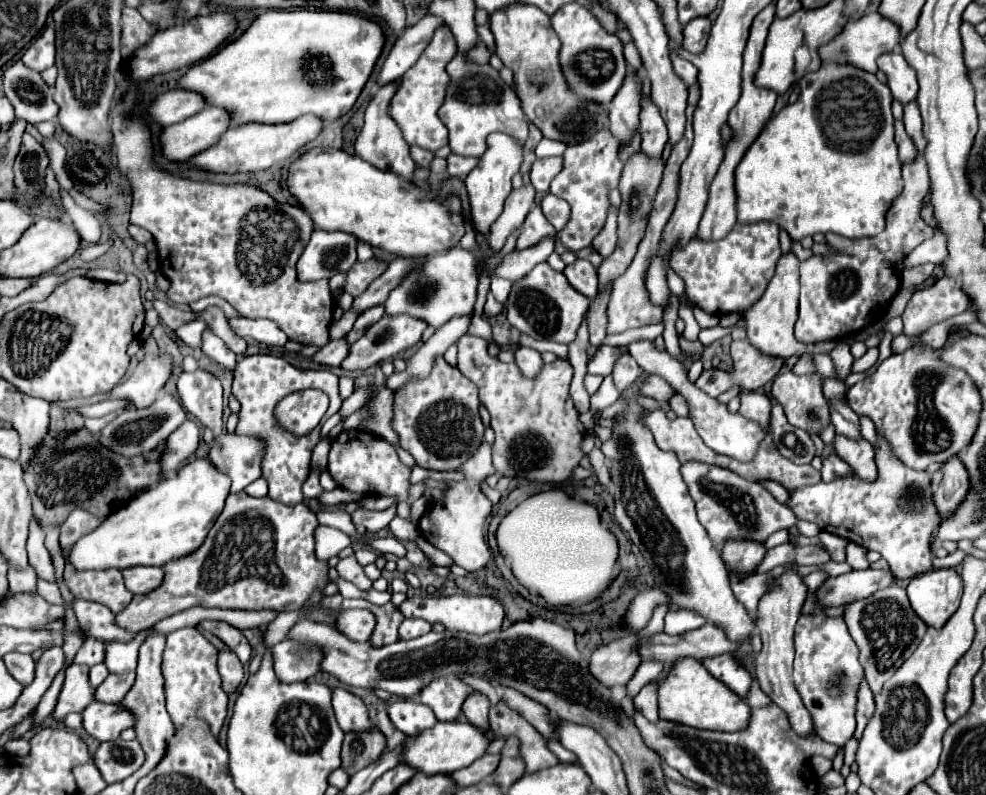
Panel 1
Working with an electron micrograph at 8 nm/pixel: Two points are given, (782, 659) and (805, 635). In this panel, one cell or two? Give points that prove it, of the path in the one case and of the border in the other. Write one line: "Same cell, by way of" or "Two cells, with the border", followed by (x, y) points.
Two cells, with the border (801, 614), (795, 626), (795, 659), (793, 662), (793, 680), (796, 689), (800, 694), (804, 707), (806, 707), (806, 709), (810, 712), (814, 733)

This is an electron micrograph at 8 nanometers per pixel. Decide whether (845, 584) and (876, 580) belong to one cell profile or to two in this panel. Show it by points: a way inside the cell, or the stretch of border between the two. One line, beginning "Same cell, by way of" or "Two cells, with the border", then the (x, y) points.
Same cell, by way of (860, 584)

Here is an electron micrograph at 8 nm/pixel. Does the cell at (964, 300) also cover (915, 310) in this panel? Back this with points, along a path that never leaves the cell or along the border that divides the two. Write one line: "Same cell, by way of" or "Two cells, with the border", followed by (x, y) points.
Same cell, by way of (946, 303)

